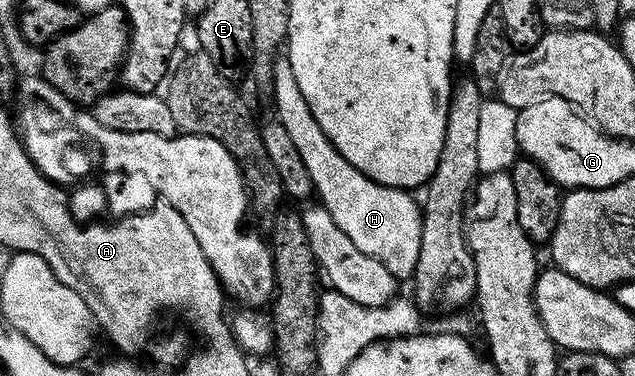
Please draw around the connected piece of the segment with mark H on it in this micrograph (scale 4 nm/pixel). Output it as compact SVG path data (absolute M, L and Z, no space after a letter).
M286 57L275 60L275 78L271 80L270 98L275 98L274 118L283 126L285 133L293 140L301 161L305 161L305 169L309 169L309 177L314 194L319 195L318 202L333 217L337 229L361 249L361 253L369 253L369 257L377 257L385 269L395 276L396 280L410 280L415 274L417 257L421 253L421 229L423 213L417 199L410 190L402 187L386 187L353 169L337 149L325 137L321 125L317 125L317 117L309 109L309 101L301 97L301 89L297 85L297 77L293 77L293 69Z

